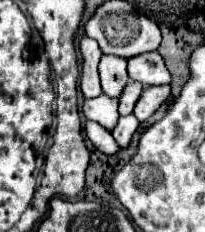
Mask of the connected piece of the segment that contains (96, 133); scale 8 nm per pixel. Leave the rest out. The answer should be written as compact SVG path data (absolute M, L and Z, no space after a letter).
M86 122L86 134L90 138L90 142L104 154L116 154L118 152L118 144L112 136L112 132L108 132L104 126L100 126L98 122Z

